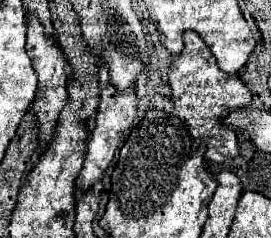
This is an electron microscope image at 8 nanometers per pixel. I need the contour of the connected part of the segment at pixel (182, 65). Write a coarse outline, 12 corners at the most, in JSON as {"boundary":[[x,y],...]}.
{"boundary":[[195,32],[173,60],[173,114],[211,162],[237,156],[223,114],[251,102]]}

